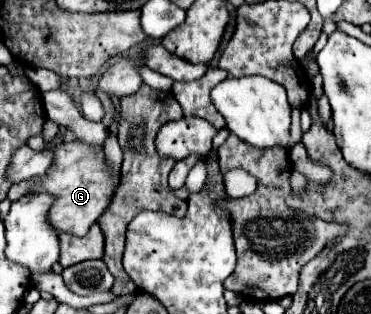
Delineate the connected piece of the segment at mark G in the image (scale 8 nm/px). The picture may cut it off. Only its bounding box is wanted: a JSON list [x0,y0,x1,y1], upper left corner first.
[34,141,118,235]

